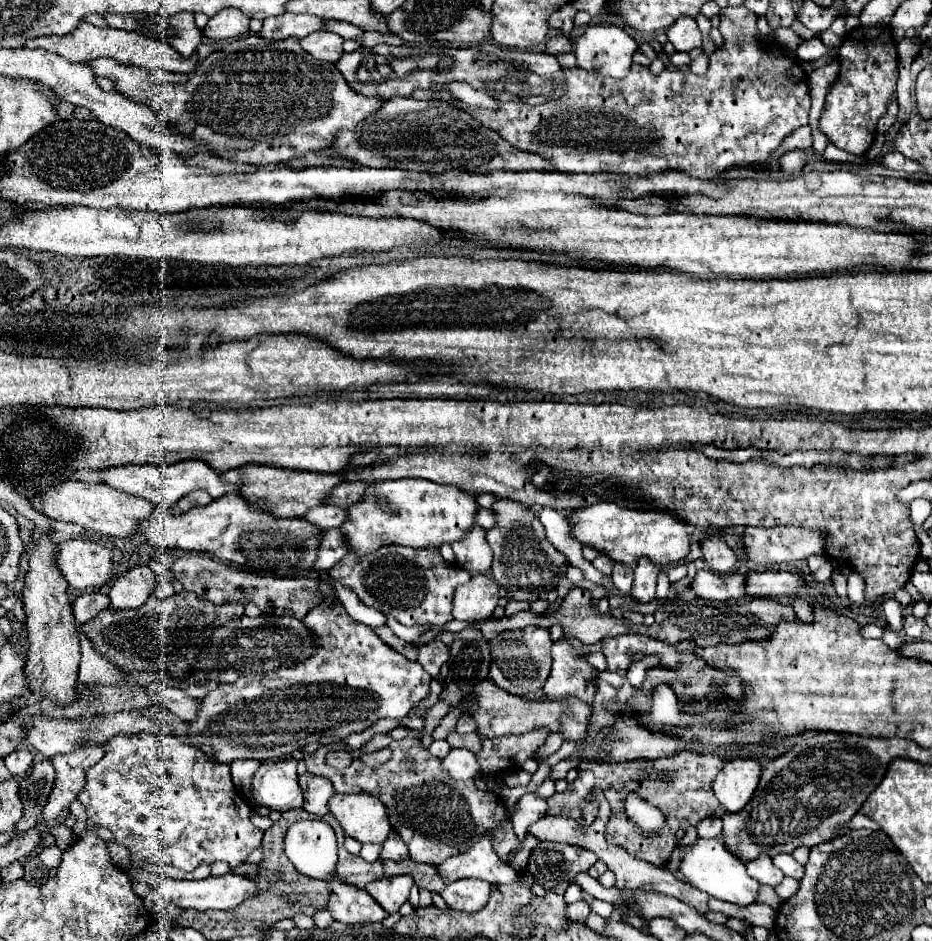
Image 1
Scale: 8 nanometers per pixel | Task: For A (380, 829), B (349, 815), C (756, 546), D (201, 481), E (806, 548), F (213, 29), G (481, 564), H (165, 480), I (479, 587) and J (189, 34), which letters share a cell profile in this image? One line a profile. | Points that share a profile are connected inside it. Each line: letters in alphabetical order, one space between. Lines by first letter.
A B
C E
D H
F
G
I
J

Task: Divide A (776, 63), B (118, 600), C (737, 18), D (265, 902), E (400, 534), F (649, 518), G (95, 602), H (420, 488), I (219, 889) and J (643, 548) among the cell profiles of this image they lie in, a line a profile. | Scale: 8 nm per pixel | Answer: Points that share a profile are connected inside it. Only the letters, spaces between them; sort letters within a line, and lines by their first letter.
A C
B
D
E H
F J
G
I

